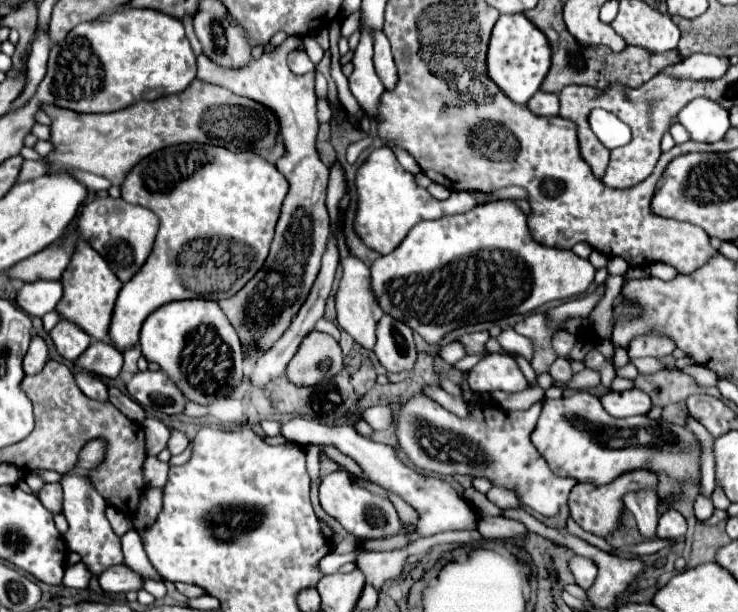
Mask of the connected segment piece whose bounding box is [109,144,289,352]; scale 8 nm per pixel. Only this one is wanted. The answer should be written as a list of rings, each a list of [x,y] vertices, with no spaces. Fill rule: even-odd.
[[[199,144],[153,152],[135,164],[121,184],[125,202],[157,214],[159,232],[145,266],[123,284],[115,302],[109,344],[115,344],[119,352],[139,344],[141,324],[157,308],[175,300],[231,298],[267,258],[279,208],[289,188],[285,176],[253,152],[235,154],[219,146],[203,150],[207,160],[201,160]]]

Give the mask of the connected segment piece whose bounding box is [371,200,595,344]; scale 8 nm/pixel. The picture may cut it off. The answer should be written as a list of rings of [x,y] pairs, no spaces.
[[[495,200],[475,206],[465,214],[417,224],[391,254],[379,256],[371,264],[371,288],[381,310],[407,324],[429,344],[439,344],[455,328],[495,322],[509,314],[529,314],[551,300],[567,300],[583,294],[595,276],[591,262],[579,258],[573,250],[555,250],[537,244],[527,230],[525,214],[517,204],[515,212],[511,212],[511,206],[509,200]]]

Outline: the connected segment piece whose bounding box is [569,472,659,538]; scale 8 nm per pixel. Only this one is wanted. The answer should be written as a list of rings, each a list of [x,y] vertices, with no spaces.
[[[627,472],[627,476],[619,476],[619,480],[615,480],[615,484],[605,484],[605,486],[595,486],[589,482],[579,482],[569,496],[569,510],[573,520],[587,532],[607,538],[609,534],[613,534],[619,526],[621,526],[621,514],[623,514],[623,496],[627,492],[637,492],[641,488],[649,488],[655,490],[659,488],[659,478],[653,472]]]

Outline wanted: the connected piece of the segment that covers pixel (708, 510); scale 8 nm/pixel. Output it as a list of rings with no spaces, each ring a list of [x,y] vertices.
[[[699,494],[697,500],[695,500],[695,516],[697,516],[699,520],[707,520],[707,518],[713,514],[713,510],[715,510],[715,506],[713,506],[711,498]]]

